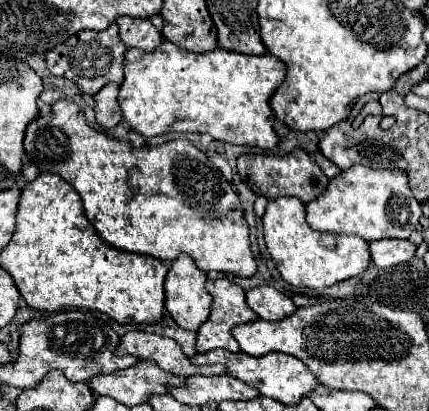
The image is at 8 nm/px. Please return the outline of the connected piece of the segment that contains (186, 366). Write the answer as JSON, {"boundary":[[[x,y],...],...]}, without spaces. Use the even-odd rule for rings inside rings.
{"boundary":[[[128,332],[122,336],[122,342],[118,346],[120,354],[132,354],[142,360],[154,360],[162,370],[168,370],[176,376],[188,378],[194,374],[204,374],[204,376],[220,376],[226,372],[226,366],[214,364],[214,366],[194,366],[186,354],[182,352],[180,344],[174,342],[172,338],[150,334],[150,332]]]}

